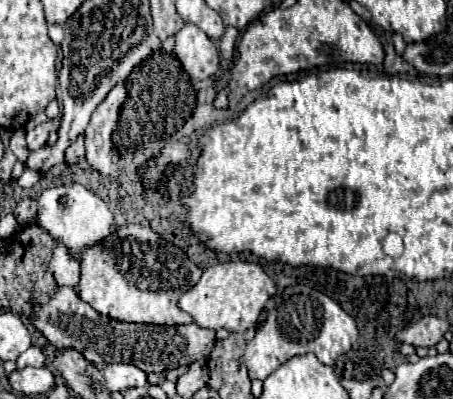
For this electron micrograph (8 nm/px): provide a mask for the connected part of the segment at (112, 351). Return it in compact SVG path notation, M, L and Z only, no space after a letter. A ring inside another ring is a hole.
M58 286L54 292L50 292L50 300L46 304L34 304L32 308L34 308L32 324L58 350L74 348L92 364L130 362L142 368L146 374L164 372L184 364L192 364L196 360L204 360L208 358L216 342L214 330L204 330L198 328L196 324L182 324L182 326L126 324L112 320L108 316L100 316L86 302L82 302L76 290L70 286Z

